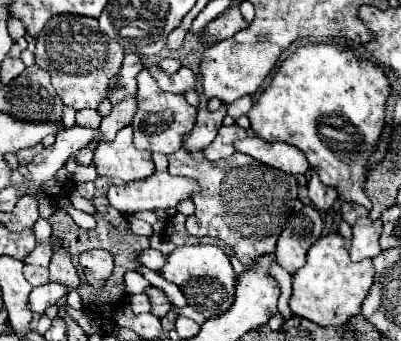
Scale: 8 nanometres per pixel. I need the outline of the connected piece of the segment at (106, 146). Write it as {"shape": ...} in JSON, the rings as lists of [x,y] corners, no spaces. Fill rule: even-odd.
{"shape":[[[123,127],[113,141],[101,143],[95,149],[93,165],[99,177],[113,177],[125,183],[149,177],[155,171],[151,153],[133,145],[131,127]]]}

